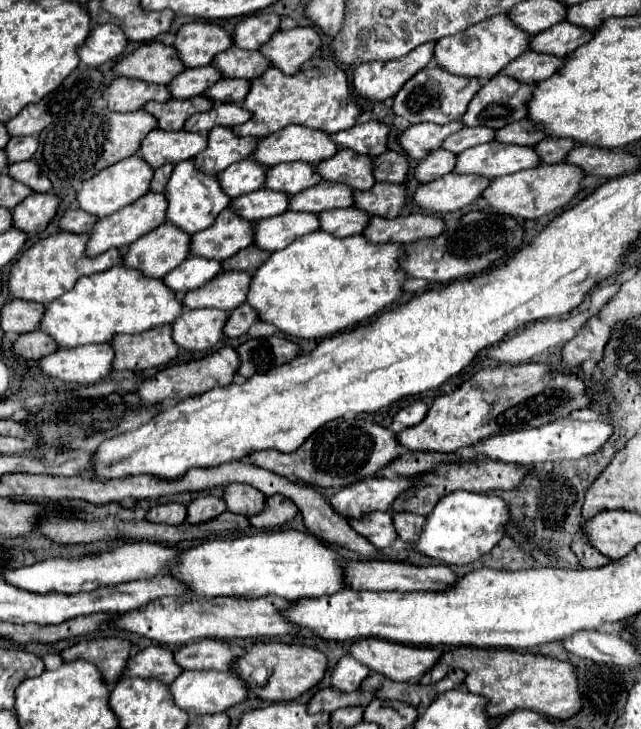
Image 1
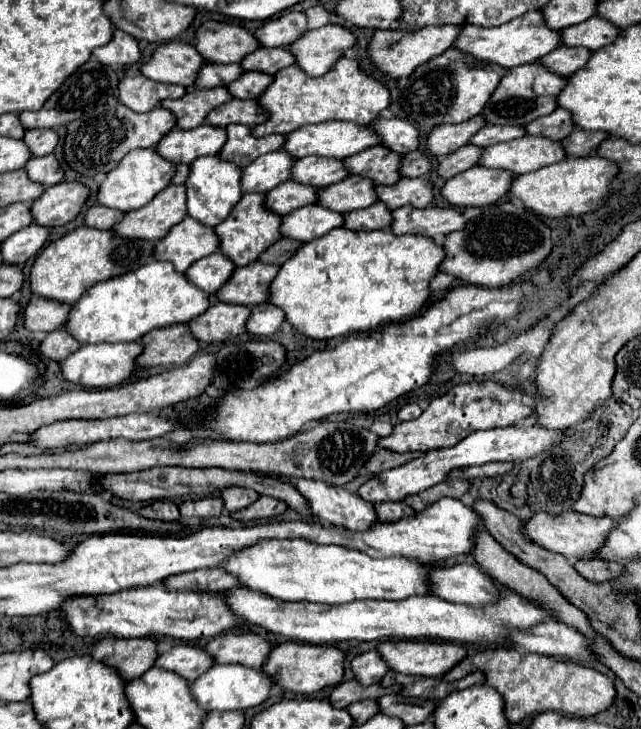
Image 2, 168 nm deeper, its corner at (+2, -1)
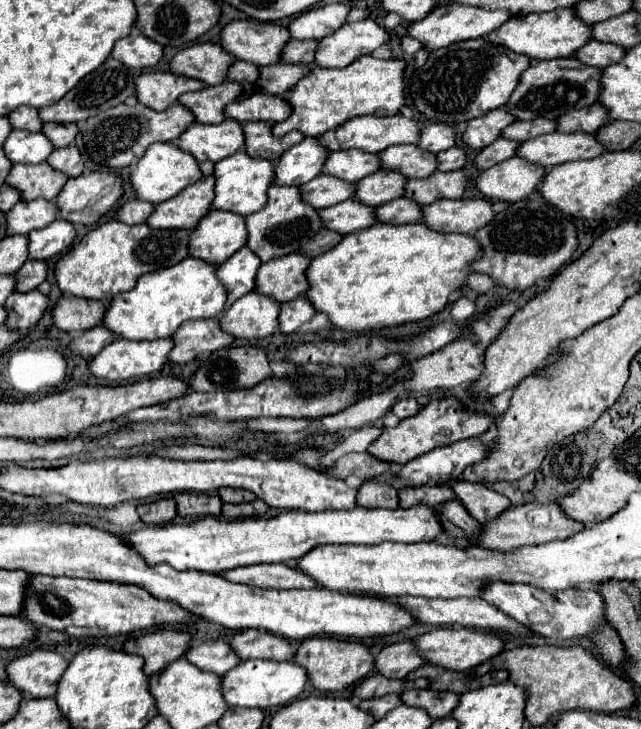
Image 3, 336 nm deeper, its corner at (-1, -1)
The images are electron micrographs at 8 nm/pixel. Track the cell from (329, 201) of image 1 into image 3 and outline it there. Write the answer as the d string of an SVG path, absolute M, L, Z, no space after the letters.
M379 169L377 173L367 175L357 183L355 197L365 205L379 207L383 203L399 199L405 193L405 183L407 183L405 175L389 169Z

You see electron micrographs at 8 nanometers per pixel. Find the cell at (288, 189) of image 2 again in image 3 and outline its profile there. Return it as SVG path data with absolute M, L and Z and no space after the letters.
M319 175L313 181L301 185L301 193L309 205L325 209L351 199L355 195L355 185L331 175Z

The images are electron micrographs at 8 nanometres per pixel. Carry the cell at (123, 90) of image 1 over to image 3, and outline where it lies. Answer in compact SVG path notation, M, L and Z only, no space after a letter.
M153 71L153 73L143 73L135 81L137 85L137 99L139 103L163 111L169 105L173 105L179 95L187 91L199 91L203 83L199 79L191 77L181 77L171 71Z

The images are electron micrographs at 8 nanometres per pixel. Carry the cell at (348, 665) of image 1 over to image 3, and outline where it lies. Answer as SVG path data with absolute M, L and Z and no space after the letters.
M409 639L403 643L383 647L381 653L377 655L375 667L383 677L403 679L403 677L407 677L407 673L419 669L423 663L425 663L425 659L419 655L417 647Z

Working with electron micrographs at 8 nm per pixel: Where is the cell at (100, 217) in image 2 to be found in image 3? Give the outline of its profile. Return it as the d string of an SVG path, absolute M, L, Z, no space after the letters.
M135 199L135 201L125 203L125 205L119 209L117 219L123 221L123 223L145 223L147 217L153 213L153 209L155 209L153 203Z

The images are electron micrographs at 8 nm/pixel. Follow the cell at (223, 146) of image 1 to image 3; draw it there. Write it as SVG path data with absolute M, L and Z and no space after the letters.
M265 121L245 123L243 129L245 129L245 151L251 157L269 159L269 161L277 161L281 153L285 153L289 147L301 143L305 137L299 131L291 131L283 137L275 137L271 133L273 123L265 123Z

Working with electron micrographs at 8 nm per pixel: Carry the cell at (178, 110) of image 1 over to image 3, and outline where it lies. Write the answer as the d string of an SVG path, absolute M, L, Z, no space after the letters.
M225 81L215 87L185 93L179 97L179 103L189 107L195 113L195 121L199 123L221 123L225 121L225 105L239 99L243 91L245 91L243 83Z

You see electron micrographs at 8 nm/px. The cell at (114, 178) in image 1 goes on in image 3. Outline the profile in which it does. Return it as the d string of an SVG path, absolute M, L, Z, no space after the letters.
M169 141L169 143L153 143L147 149L145 157L139 159L139 163L133 167L131 183L133 183L133 189L137 193L137 199L151 201L151 203L157 205L161 201L167 201L167 199L175 197L179 191L197 183L201 177L203 177L203 173L199 169L197 159Z

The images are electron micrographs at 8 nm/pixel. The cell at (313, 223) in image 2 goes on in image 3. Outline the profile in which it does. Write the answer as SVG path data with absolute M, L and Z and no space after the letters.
M347 199L343 203L337 203L333 207L321 209L321 219L325 229L333 229L337 233L355 233L359 229L373 227L377 223L375 207L361 205L359 199Z

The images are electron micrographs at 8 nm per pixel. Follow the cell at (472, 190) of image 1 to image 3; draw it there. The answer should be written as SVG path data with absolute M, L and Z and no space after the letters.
M511 157L495 167L483 171L477 179L477 189L487 199L517 201L531 195L543 181L547 169L535 163L525 163L525 159Z

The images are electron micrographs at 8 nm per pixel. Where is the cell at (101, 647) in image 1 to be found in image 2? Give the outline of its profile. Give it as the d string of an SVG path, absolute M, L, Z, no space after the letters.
M106 637L92 645L92 659L116 669L124 681L136 679L146 673L156 659L156 641L142 639L118 639Z

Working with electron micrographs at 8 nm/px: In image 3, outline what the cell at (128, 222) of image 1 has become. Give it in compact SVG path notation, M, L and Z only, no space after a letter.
M209 175L185 187L179 195L159 203L147 223L157 229L193 229L213 207L213 183L215 179Z

